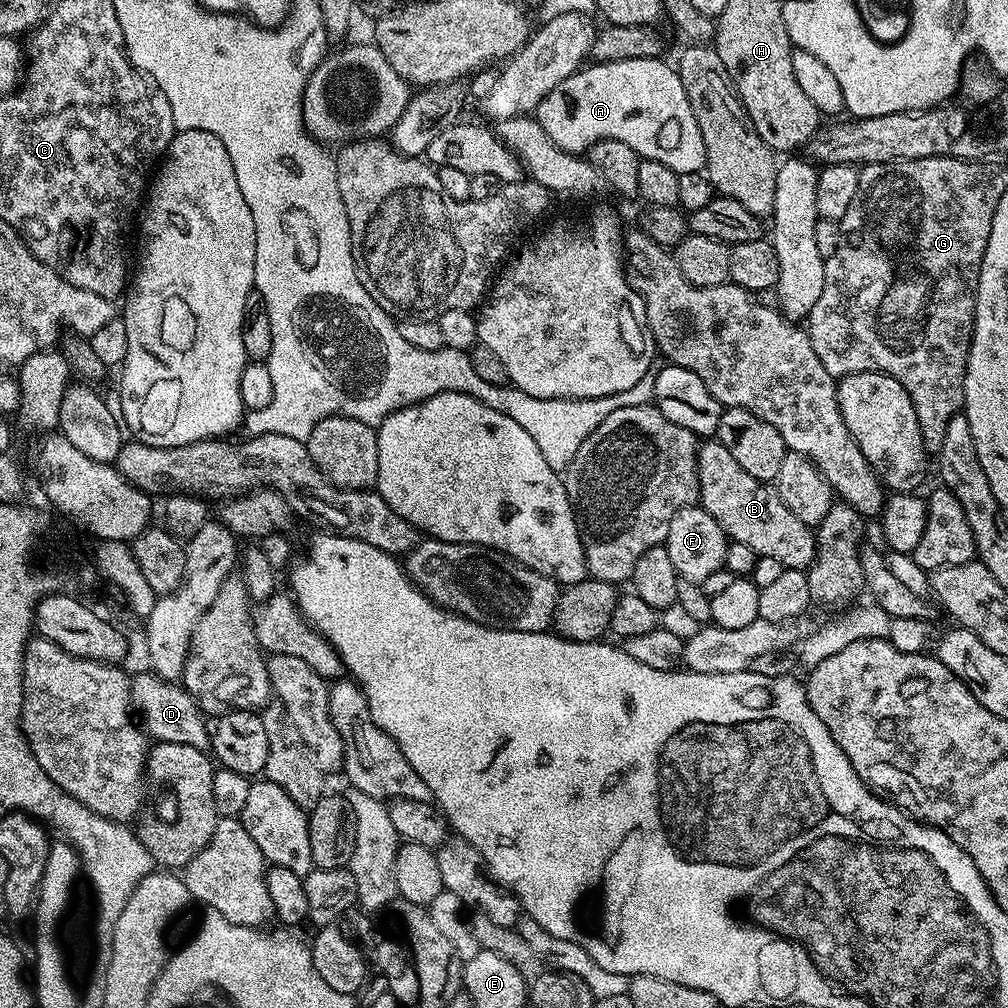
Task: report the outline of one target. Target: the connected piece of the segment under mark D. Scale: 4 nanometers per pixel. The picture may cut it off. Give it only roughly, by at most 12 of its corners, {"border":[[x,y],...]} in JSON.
{"border":[[145,670],[132,702],[162,744],[208,748],[205,713],[179,683]]}

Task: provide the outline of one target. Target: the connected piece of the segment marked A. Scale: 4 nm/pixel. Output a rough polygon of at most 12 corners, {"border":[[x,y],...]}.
{"border":[[589,63],[534,118],[562,150],[618,138],[675,172],[708,162],[679,71]]}

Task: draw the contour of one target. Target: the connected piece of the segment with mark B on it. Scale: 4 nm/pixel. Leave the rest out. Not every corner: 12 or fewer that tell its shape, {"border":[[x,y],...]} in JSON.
{"border":[[715,438],[696,449],[699,507],[786,568],[816,533]]}

